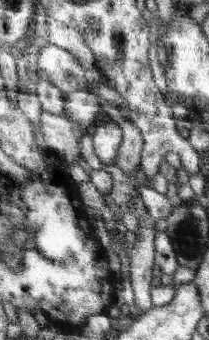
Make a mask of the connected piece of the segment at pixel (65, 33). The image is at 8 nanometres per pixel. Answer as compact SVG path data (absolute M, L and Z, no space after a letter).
M48 17L48 41L72 52L85 71L97 69L92 50L84 43L83 35L76 28Z

